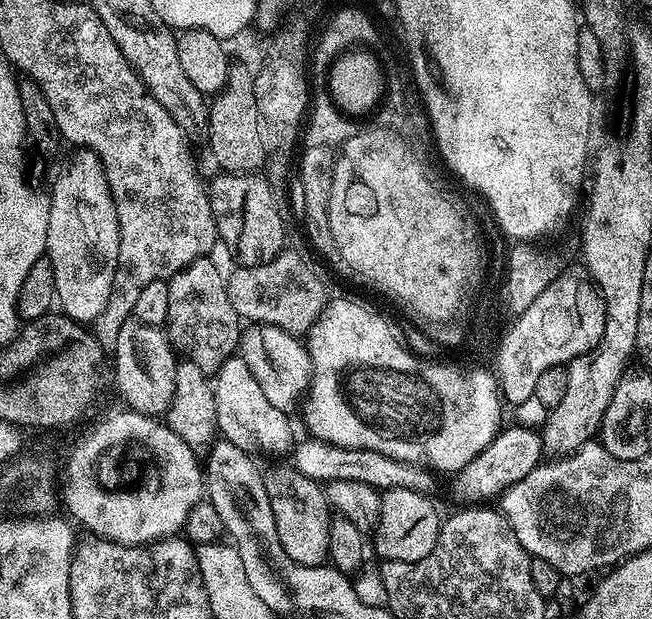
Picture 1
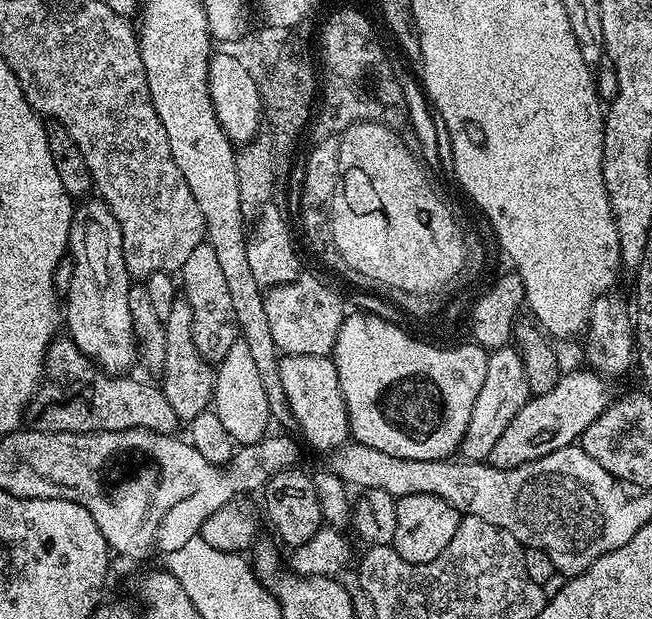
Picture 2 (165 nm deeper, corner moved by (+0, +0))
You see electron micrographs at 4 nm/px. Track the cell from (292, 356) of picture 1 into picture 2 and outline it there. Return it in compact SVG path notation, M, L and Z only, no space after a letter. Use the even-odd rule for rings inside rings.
M281 355L278 378L282 382L286 402L296 419L296 428L304 431L310 447L318 448L324 452L323 454L328 454L349 443L348 411L342 394L342 386L338 382L336 362L331 355Z

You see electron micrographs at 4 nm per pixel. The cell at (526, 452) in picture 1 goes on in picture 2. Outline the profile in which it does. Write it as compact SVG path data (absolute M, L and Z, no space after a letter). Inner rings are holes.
M591 370L583 371L561 375L554 390L529 398L526 406L510 418L510 426L502 430L502 438L494 442L494 450L490 450L487 463L496 468L517 468L546 454L554 454L554 450L575 445L586 426L600 417L610 403L605 379Z

